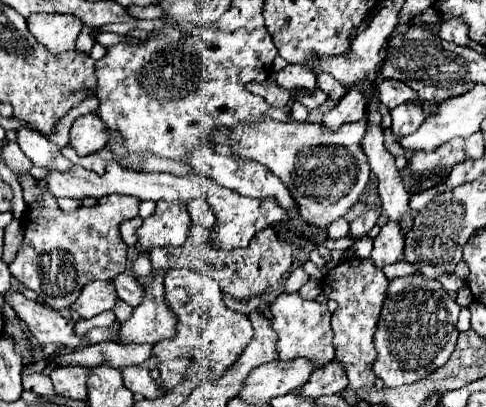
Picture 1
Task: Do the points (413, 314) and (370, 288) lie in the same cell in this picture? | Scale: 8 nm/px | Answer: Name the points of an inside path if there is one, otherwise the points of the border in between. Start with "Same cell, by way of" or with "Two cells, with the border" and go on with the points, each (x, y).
Two cells, with the border (377, 378), (376, 374), (372, 371), (372, 365), (376, 360), (374, 333), (376, 332), (376, 325), (378, 324), (384, 299), (387, 299), (389, 280)

